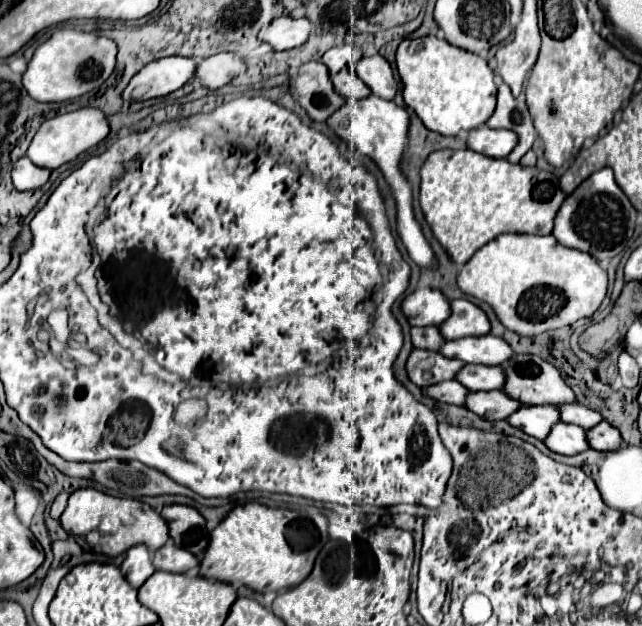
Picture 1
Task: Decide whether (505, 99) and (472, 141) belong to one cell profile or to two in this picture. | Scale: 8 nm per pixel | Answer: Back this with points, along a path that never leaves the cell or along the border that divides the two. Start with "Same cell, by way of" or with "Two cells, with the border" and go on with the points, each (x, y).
Two cells, with the border (485, 125), (494, 129), (512, 130), (517, 135), (517, 145), (509, 152), (509, 155), (505, 156), (505, 159)

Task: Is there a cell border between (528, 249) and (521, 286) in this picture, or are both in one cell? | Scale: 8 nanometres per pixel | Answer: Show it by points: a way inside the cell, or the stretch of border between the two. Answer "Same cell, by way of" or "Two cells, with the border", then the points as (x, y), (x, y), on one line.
Same cell, by way of (520, 269)

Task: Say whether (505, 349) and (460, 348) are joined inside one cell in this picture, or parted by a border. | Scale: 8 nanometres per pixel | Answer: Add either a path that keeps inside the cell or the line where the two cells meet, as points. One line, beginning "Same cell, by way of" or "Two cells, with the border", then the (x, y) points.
Same cell, by way of (479, 355)

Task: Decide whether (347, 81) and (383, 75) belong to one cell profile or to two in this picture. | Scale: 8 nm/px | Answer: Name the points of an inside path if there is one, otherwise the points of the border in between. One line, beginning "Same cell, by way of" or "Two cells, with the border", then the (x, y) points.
Two cells, with the border (351, 65), (353, 72), (369, 87), (370, 93)

